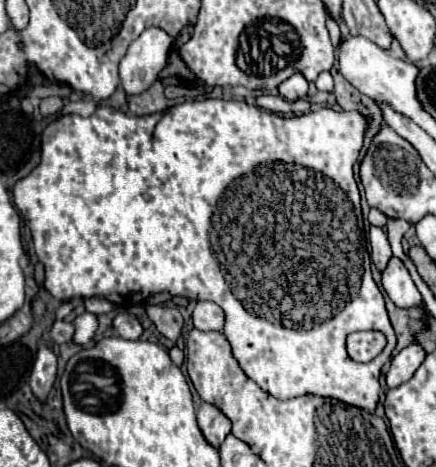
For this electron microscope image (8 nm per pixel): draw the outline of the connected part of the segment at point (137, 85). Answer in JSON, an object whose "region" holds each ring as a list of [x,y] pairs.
{"region":[[[148,27],[126,51],[120,61],[120,79],[128,95],[142,93],[150,87],[158,73],[168,63],[168,53],[174,45],[174,37],[160,27]]]}

